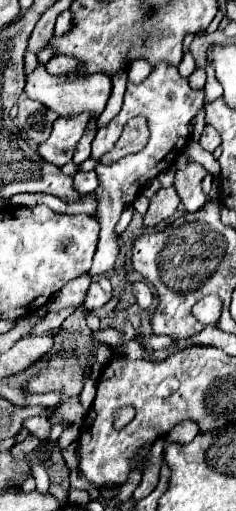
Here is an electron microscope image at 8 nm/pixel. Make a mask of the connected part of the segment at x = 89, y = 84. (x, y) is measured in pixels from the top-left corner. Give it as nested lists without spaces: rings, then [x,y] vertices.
[[[39,64],[27,76],[25,92],[29,98],[39,100],[41,104],[45,104],[49,110],[57,112],[59,116],[77,116],[81,112],[87,112],[87,114],[91,114],[91,122],[95,122],[111,96],[111,80],[109,80],[109,76],[101,76],[101,74],[97,74],[97,76],[51,76],[51,74],[47,74],[45,66]]]

